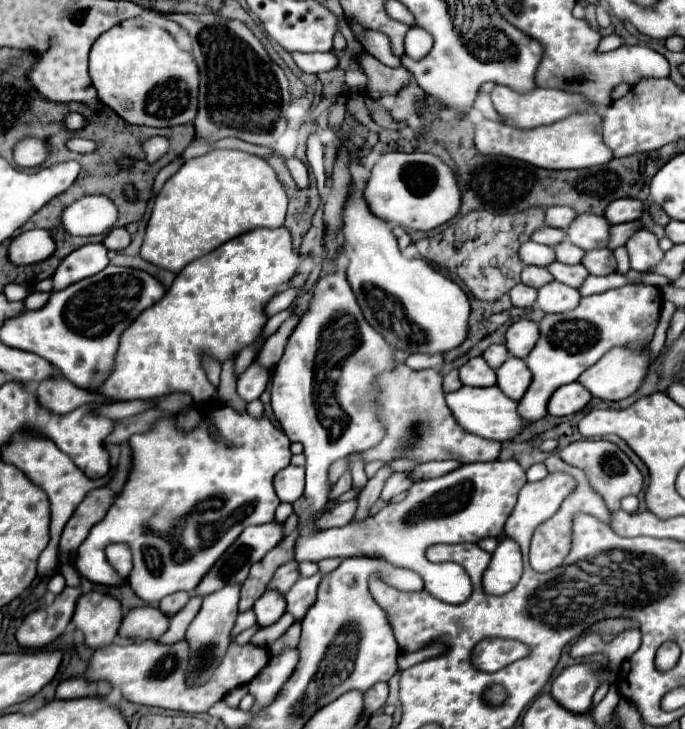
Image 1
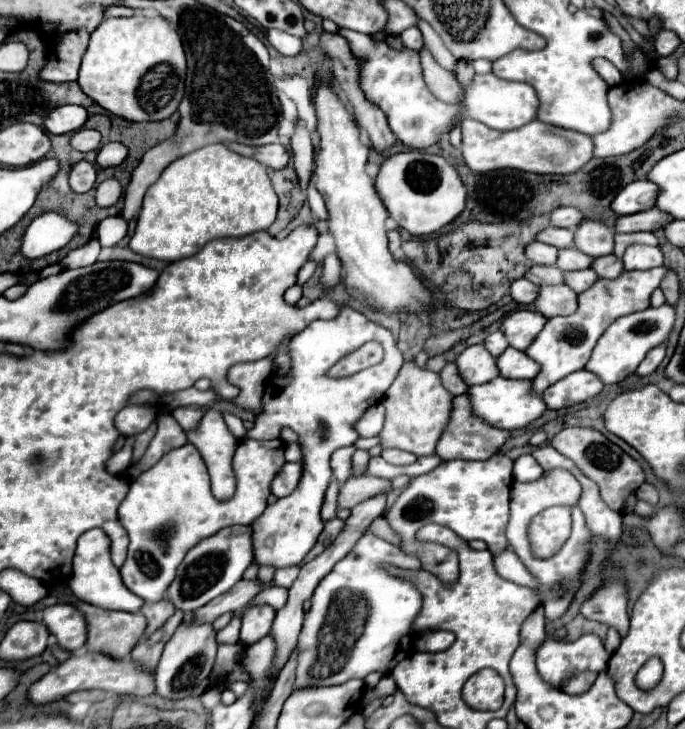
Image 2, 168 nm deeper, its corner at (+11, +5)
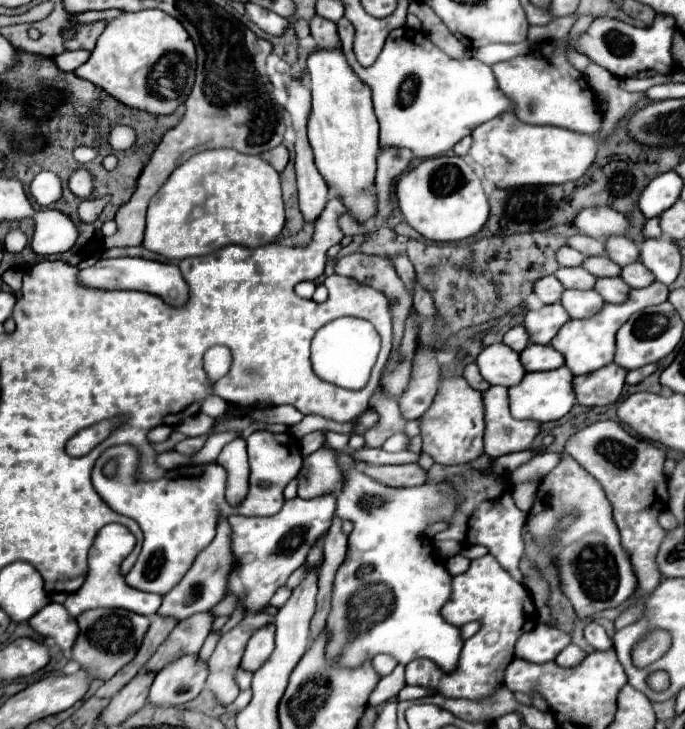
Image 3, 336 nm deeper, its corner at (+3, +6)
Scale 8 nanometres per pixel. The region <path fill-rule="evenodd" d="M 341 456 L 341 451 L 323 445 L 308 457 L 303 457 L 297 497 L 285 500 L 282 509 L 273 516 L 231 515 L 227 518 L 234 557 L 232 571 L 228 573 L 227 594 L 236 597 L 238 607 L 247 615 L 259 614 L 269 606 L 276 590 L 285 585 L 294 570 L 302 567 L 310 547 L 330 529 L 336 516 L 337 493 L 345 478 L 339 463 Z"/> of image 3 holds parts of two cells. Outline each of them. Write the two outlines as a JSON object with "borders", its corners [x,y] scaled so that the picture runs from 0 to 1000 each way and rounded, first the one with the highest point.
{"borders":[[[[472,610],[458,621],[453,621],[450,627],[442,627],[434,682],[454,686],[476,678],[492,679],[504,656],[501,642],[495,635],[498,626],[498,619]]],[[[489,678],[454,686],[429,682],[416,686],[412,698],[399,708],[337,706],[331,711],[337,723],[337,756],[342,764],[339,783],[333,786],[331,815],[345,819],[347,833],[361,844],[381,841],[426,785],[441,778],[453,750],[482,726],[491,708],[492,689]]]]}

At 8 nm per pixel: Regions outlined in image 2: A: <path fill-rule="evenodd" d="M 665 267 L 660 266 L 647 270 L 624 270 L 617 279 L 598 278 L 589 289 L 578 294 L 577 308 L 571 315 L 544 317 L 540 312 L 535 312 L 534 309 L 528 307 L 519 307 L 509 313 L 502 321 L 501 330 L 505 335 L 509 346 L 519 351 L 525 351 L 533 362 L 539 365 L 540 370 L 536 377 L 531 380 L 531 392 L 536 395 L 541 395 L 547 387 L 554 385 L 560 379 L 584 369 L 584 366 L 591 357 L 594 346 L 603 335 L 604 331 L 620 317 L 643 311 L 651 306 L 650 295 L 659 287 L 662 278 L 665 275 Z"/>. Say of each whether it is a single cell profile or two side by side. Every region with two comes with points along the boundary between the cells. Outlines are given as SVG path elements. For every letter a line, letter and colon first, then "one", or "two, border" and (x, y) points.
A: two, border (547, 318), (537, 335), (525, 351)

